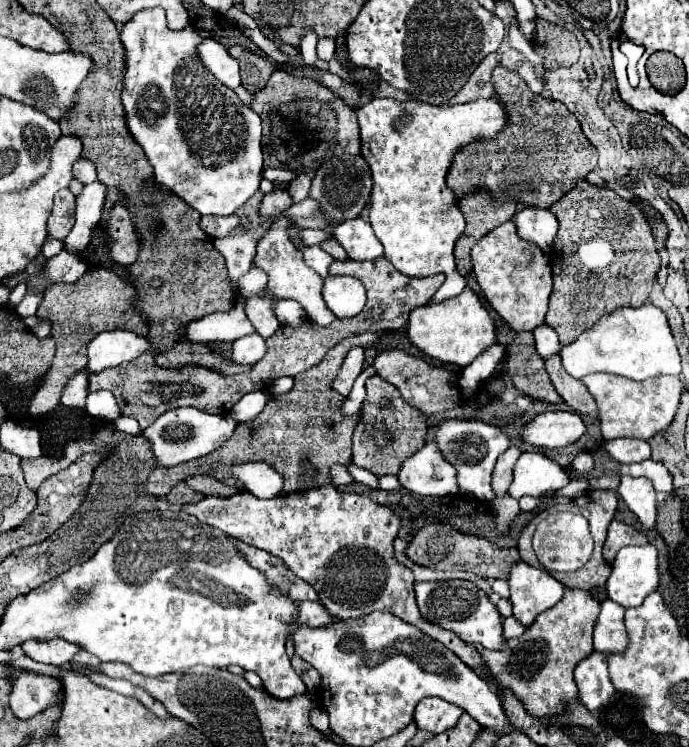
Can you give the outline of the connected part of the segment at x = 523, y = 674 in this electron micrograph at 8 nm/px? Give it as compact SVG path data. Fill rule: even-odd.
M565 589L563 599L555 607L543 611L521 637L507 641L507 649L491 651L481 645L475 649L487 661L499 687L511 689L523 699L523 705L531 715L537 719L559 715L563 703L577 697L573 669L583 655L587 657L593 651L593 625L599 617L599 607L599 601L593 599L589 591Z

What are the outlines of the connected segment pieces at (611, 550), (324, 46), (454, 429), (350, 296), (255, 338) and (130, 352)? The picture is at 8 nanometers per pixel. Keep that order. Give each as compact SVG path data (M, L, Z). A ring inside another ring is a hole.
M613 519L609 525L609 533L607 533L607 541L603 545L603 557L607 563L611 563L615 559L615 553L625 547L625 545L645 545L649 543L649 539L637 531L635 527Z
M321 39L317 43L317 55L319 55L319 59L329 61L333 57L333 53L335 53L335 41L333 39Z
M449 419L443 421L435 429L435 437L439 443L441 453L445 459L457 469L457 483L461 489L473 491L477 499L481 501L493 501L495 493L491 491L491 471L495 467L497 457L511 447L509 437L495 425L483 423L483 421L459 421L459 419Z
M327 277L322 296L337 317L355 317L365 305L365 287L355 277Z
M247 335L237 341L233 341L233 361L241 365L255 365L259 359L263 359L267 347L265 339L261 335Z
M115 329L115 331L99 333L85 345L85 351L89 357L85 373L91 377L107 367L129 363L131 359L139 357L141 351L147 351L147 349L153 349L151 341L133 331Z

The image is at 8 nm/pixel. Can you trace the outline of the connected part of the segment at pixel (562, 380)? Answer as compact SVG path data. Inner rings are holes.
M553 355L551 359L545 359L545 369L557 389L557 393L563 397L563 401L579 415L591 415L597 417L597 407L595 407L595 399L589 395L587 387L583 381L573 379L571 375L567 375L567 371L563 371L561 365L561 355Z

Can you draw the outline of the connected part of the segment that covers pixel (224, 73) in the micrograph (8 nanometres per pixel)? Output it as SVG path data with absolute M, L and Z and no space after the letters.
M205 39L199 45L199 57L203 65L229 89L237 89L241 85L239 79L239 65L237 61L227 53L227 49L217 43L215 39Z

